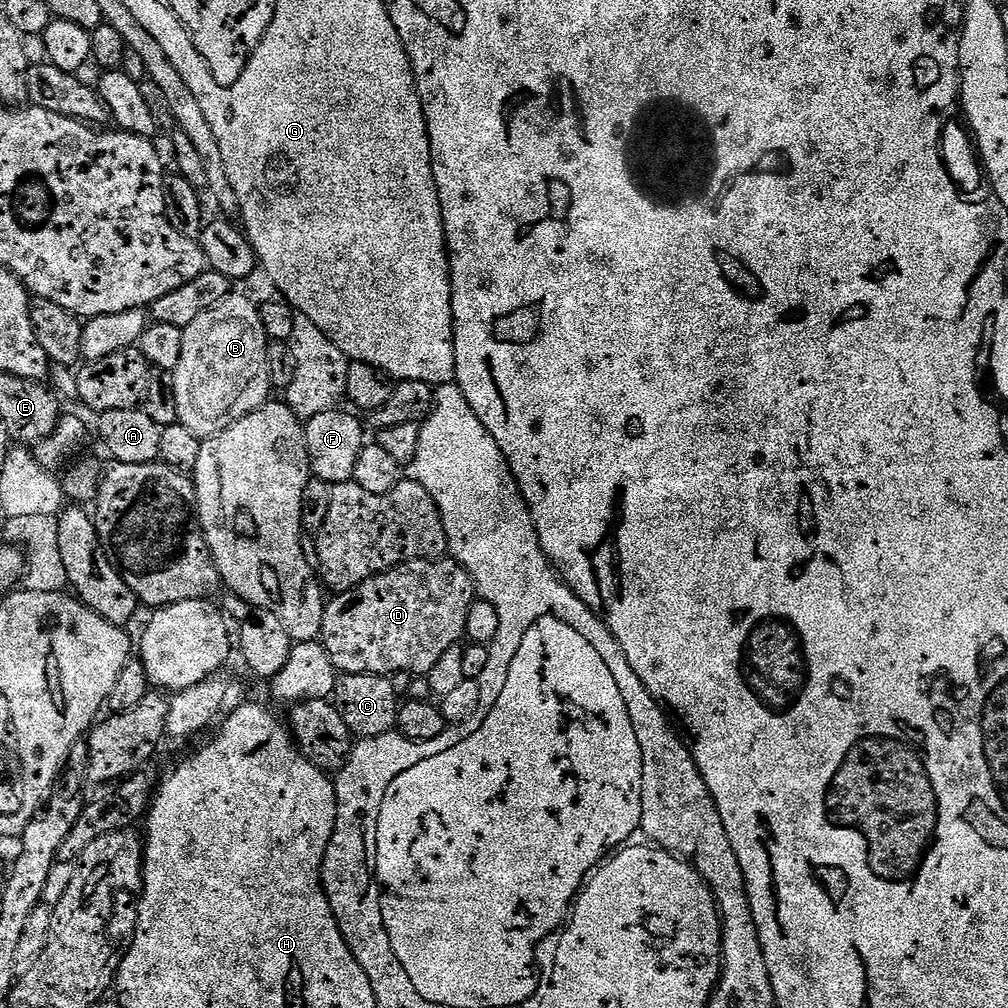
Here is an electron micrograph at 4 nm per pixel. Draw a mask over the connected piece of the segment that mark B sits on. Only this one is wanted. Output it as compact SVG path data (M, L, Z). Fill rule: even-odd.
M233 294L218 306L198 314L194 322L184 329L182 338L182 358L178 358L174 378L174 402L178 402L178 423L186 430L194 430L201 438L217 436L234 422L246 418L254 410L269 403L274 389L270 382L270 370L266 366L266 354L270 343L266 330L262 326L259 307L251 304L244 296Z

